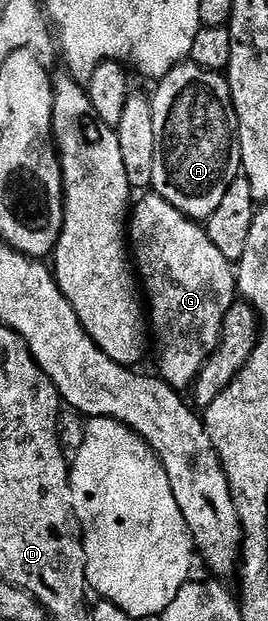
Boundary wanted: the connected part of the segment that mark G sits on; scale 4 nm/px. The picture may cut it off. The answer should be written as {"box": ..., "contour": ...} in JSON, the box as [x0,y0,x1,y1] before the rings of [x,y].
{"box":[129,194,237,389],"contour":[[[154,194],[140,196],[143,197],[140,200],[138,197],[129,220],[129,248],[141,281],[141,292],[149,309],[153,352],[159,355],[157,374],[173,389],[190,389],[201,366],[205,366],[211,351],[219,345],[225,314],[229,314],[229,306],[233,306],[237,299],[237,272],[232,261],[227,260],[225,254],[221,254],[221,250],[217,250],[215,243],[207,237],[207,229],[202,223],[192,220],[165,202],[165,198]]]}

